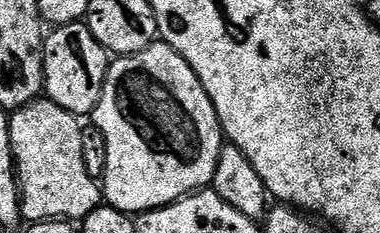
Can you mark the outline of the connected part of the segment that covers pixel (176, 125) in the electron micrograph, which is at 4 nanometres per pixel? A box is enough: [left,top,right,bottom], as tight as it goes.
[90,43,226,215]

